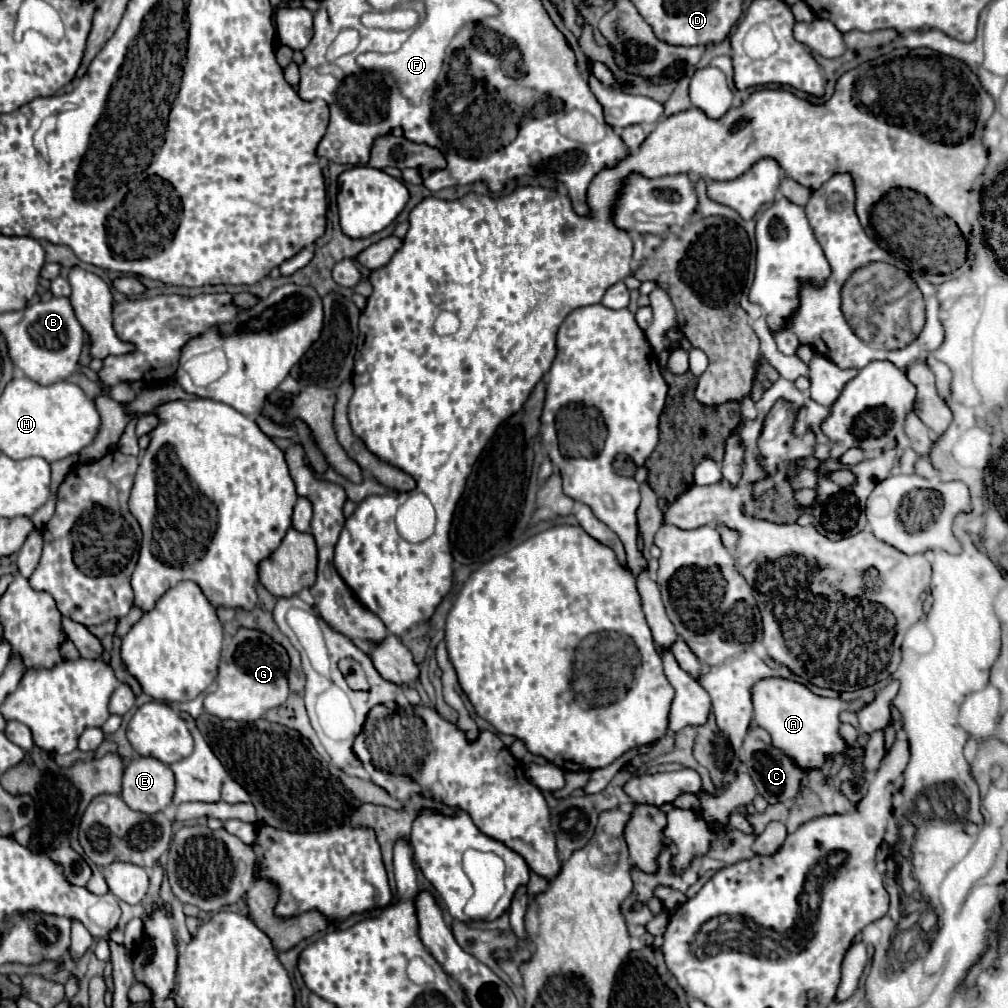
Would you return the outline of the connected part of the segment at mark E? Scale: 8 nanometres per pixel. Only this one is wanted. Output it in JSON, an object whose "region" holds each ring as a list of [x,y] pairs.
{"region":[[[138,756],[124,768],[120,796],[132,810],[144,814],[162,812],[172,802],[172,794],[174,774],[160,760]]]}

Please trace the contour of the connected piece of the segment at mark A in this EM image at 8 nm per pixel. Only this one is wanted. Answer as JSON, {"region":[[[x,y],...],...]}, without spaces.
{"region":[[[762,678],[752,688],[752,724],[764,728],[772,736],[772,744],[786,756],[794,758],[800,768],[824,768],[826,754],[848,754],[850,758],[862,756],[862,750],[850,748],[838,734],[838,714],[842,702],[838,698],[824,698],[810,692],[804,684],[786,678]]]}

